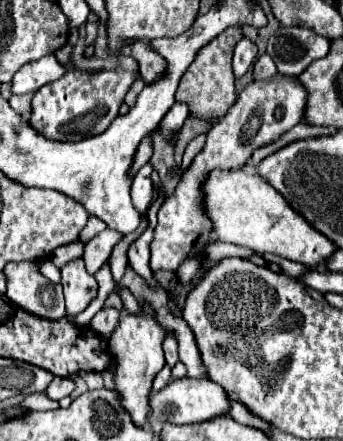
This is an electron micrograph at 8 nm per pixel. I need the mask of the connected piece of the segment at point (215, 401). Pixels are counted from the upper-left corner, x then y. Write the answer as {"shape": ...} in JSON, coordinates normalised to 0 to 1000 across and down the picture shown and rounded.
{"shape":[[[554,855],[496,859],[496,868],[478,882],[437,896],[437,941],[478,959],[507,959],[507,964],[583,959],[665,932],[671,918],[653,896],[653,882],[636,868],[618,868],[612,859],[554,859]]]}

